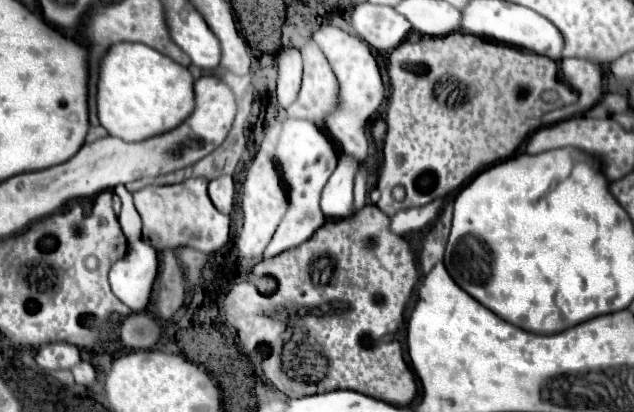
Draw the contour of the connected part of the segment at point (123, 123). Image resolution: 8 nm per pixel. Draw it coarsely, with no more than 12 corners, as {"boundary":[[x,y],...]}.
{"boundary":[[138,42],[100,60],[98,120],[122,140],[194,108],[188,68]]}

